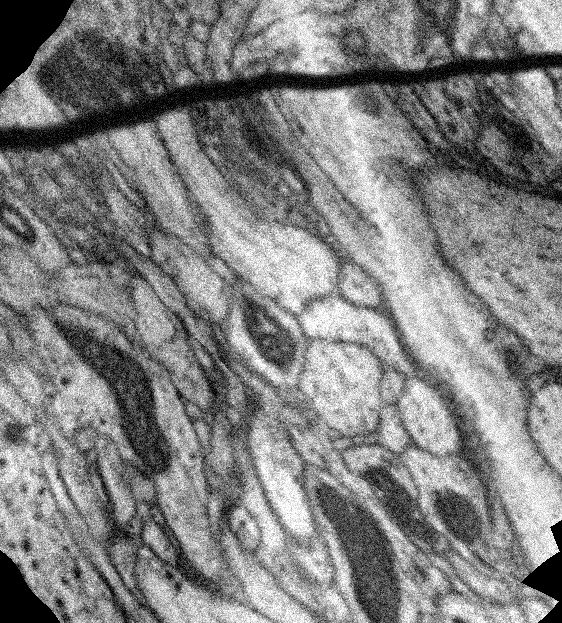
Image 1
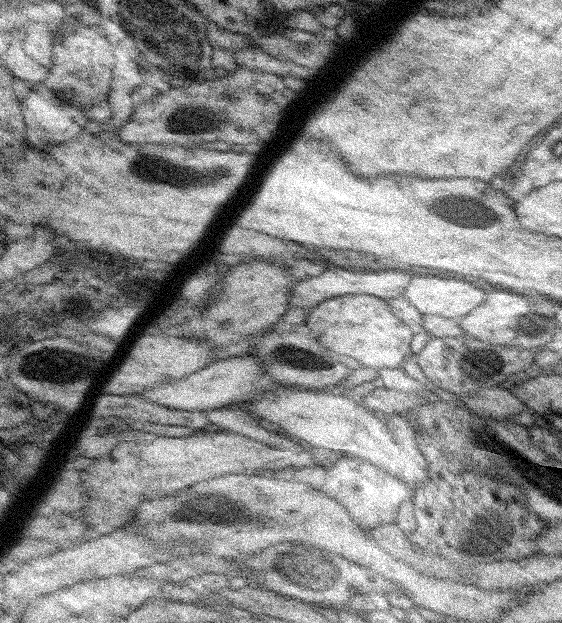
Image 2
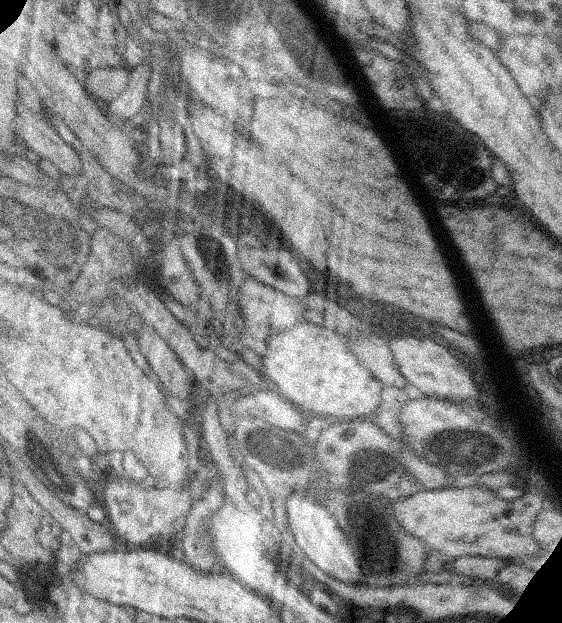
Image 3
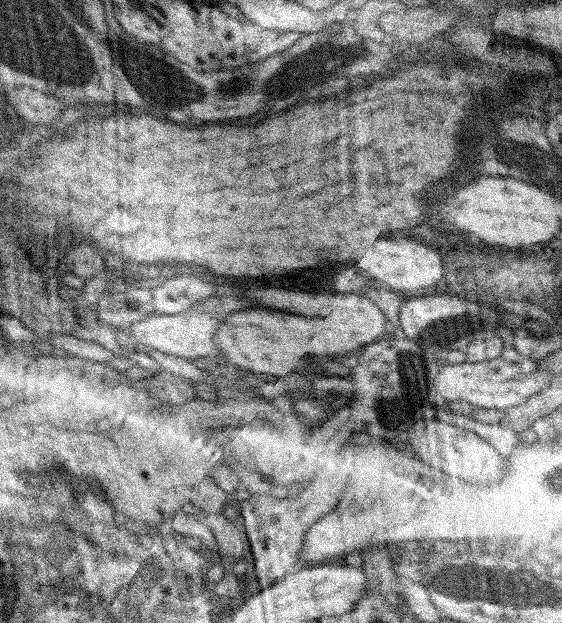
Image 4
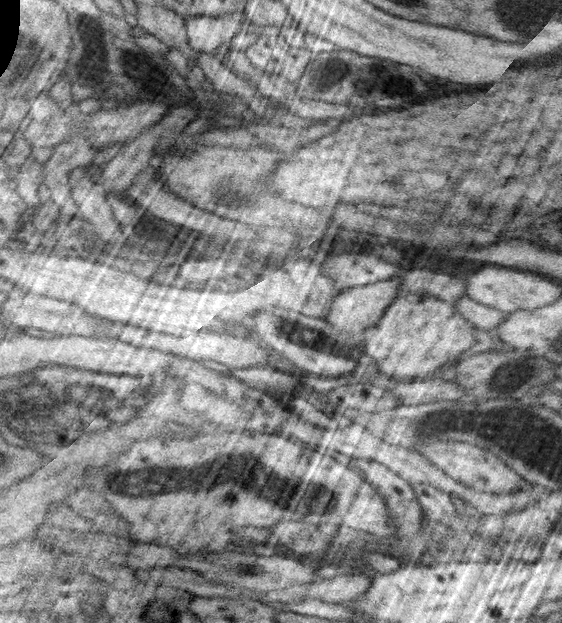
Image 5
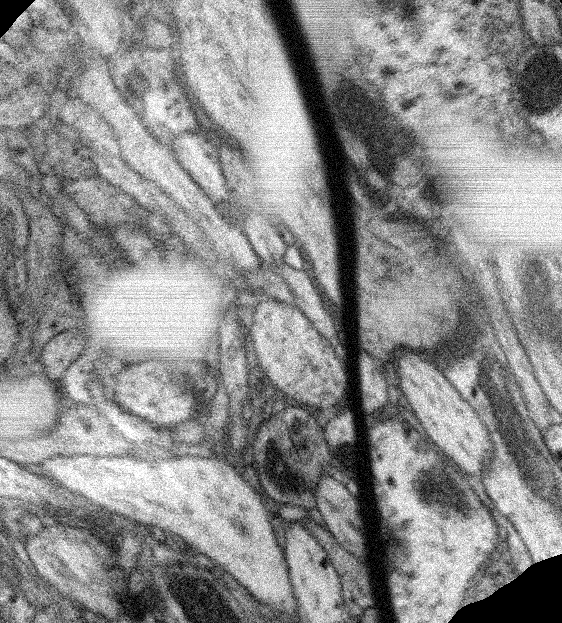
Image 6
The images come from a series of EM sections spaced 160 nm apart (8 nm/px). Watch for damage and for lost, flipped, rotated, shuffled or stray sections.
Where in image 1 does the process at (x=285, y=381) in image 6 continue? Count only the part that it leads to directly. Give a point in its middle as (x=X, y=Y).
(x=343, y=383)

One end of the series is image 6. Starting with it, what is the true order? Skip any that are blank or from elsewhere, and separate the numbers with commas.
6, 4, 3, 5, 1, 2

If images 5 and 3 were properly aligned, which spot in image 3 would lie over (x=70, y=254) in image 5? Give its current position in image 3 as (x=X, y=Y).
(x=124, y=119)

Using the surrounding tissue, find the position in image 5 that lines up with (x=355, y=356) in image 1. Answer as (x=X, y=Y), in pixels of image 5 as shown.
(x=416, y=303)

